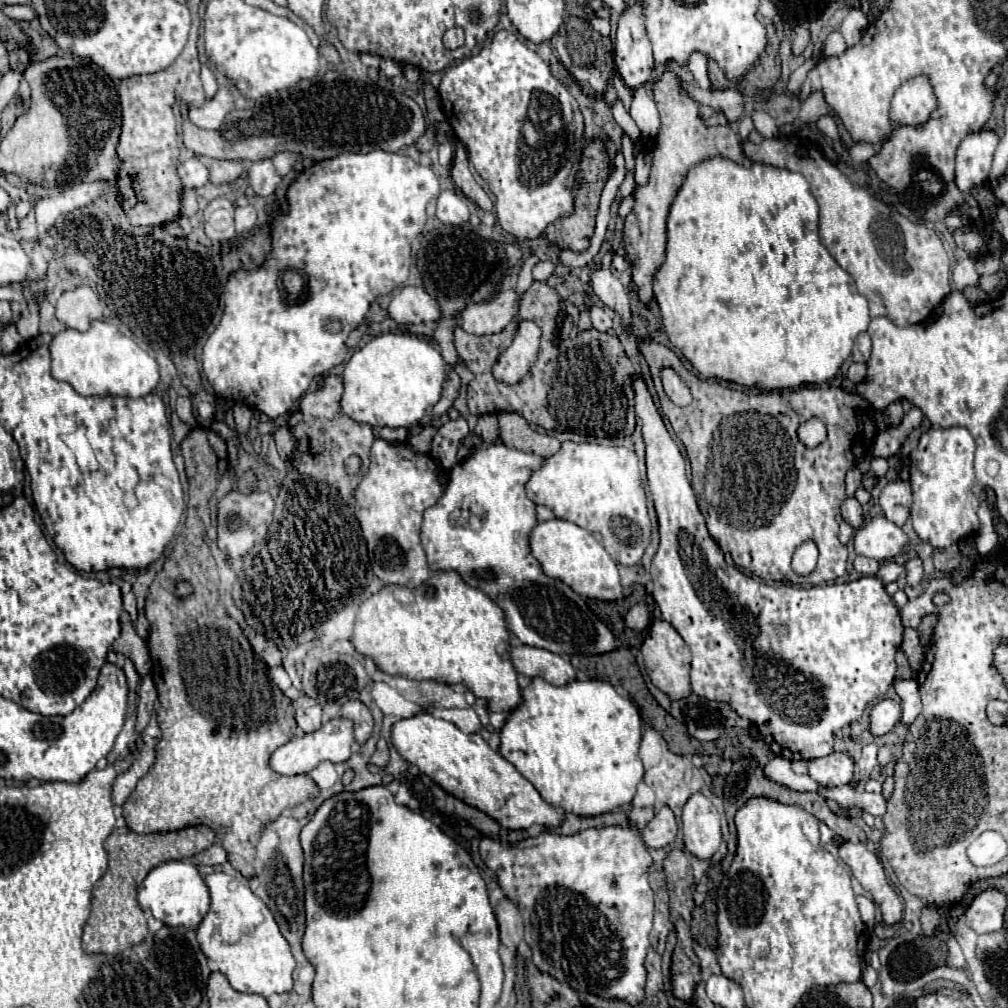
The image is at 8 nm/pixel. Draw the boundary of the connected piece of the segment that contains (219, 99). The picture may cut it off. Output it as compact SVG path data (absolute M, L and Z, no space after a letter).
M219 87L217 95L199 109L189 109L189 121L201 129L219 129L225 115L233 109L233 95L227 87Z

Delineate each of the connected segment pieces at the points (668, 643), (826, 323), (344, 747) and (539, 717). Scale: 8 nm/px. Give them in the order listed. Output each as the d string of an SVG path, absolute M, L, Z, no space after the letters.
M653 619L649 633L641 645L641 653L645 659L645 669L651 679L651 683L667 693L671 699L683 699L691 693L689 685L689 669L691 669L691 653L681 635L663 619Z
M721 157L703 161L689 171L669 211L667 253L665 253L667 257L655 275L653 289L655 289L655 301L659 303L663 313L664 332L671 345L677 347L703 377L715 377L715 379L731 381L745 387L761 385L761 389L797 389L801 385L819 385L835 377L843 361L851 357L855 337L867 331L867 325L871 319L869 307L867 307L867 299L857 293L853 277L839 267L839 263L829 255L829 251L819 241L817 213L819 213L817 201L811 195L807 179L801 173L793 173L787 169L761 165L761 163L743 167L743 165L735 165L731 159L721 159Z
M337 717L331 719L327 723L323 723L317 731L307 733L303 737L293 737L289 743L281 745L279 749L273 751L269 765L273 771L277 771L279 775L299 775L299 773L309 773L311 769L315 769L319 763L323 761L331 761L331 763L343 763L349 759L351 755L351 747L353 747L353 725L351 721Z
M535 677L531 681L531 685L527 689L523 689L523 701L517 709L513 709L511 713L511 719L505 721L505 725L501 727L501 747L499 747L499 753L515 765L515 769L529 781L533 783L533 787L539 791L539 795L551 805L551 807L559 807L567 813L573 813L577 817L599 817L599 815L605 815L605 813L611 813L619 807L625 807L633 801L633 795L635 795L635 789L637 785L641 783L643 779L643 763L639 759L639 743L641 743L641 717L639 717L639 711L637 707L633 705L633 701L621 697L611 683L607 681L571 681L567 683L565 687L555 687L555 685L549 685L547 681L543 681L541 677Z

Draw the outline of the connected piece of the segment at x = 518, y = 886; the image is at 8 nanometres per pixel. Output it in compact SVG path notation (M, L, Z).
M603 827L585 829L577 835L541 833L517 845L483 839L479 853L487 867L497 873L503 893L519 907L525 925L525 941L541 973L555 977L575 991L589 991L601 999L619 999L629 1005L643 1003L647 981L645 955L653 927L653 891L647 879L651 857L643 839L633 829Z

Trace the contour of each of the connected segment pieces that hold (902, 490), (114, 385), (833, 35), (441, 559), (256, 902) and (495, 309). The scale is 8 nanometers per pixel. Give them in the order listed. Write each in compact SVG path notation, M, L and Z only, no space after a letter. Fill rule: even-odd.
M893 481L887 483L885 489L879 495L879 505L883 509L883 515L893 521L895 525L903 525L911 511L911 485L909 481Z
M93 321L91 327L81 333L65 329L53 335L49 343L51 351L51 375L57 381L69 383L79 395L121 395L121 397L145 397L159 383L159 367L131 337L125 337L115 325L107 321Z
M831 31L825 39L825 49L823 49L823 57L833 57L833 55L843 55L847 49L845 39L839 31Z
M501 441L491 443L487 447L477 449L473 455L469 455L465 461L459 461L451 469L449 483L445 487L443 497L425 511L423 525L421 525L421 545L425 549L429 569L431 571L457 571L463 581L467 581L471 587L477 587L485 591L503 611L507 617L509 631L525 645L529 647L541 647L551 653L559 655L601 655L609 653L617 647L615 635L611 629L587 607L587 603L569 587L557 581L557 593L555 593L555 579L545 579L539 561L531 555L527 537L531 529L537 525L535 515L535 503L525 495L525 483L531 477L535 469L543 463L543 457L533 453L523 453L517 449L509 449ZM453 511L467 511L469 517L477 523L475 529L469 525L453 525L451 513Z
M223 871L205 875L205 881L211 893L211 909L197 927L197 941L207 959L215 961L231 987L241 993L259 993L269 997L273 993L291 991L295 959L267 905L253 895L245 883Z
M503 289L485 303L467 305L459 313L459 325L463 327L463 331L473 335L499 333L507 327L507 323L515 315L519 297L521 295L515 289Z

